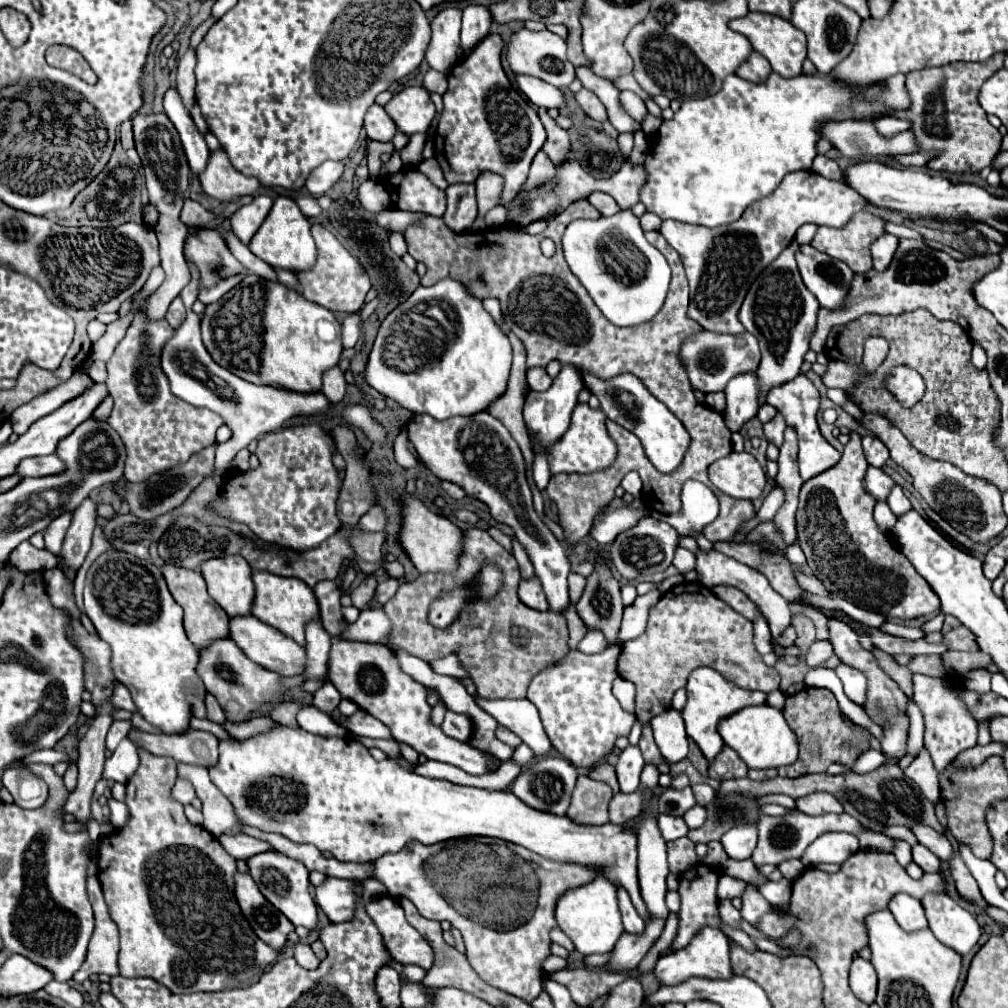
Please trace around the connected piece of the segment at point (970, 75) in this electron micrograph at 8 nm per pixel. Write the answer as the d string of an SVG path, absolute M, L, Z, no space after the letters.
M995 53L987 61L979 63L955 61L941 67L927 67L907 73L905 87L911 105L909 109L897 109L897 113L891 113L891 117L911 121L909 131L915 135L919 153L937 151L937 155L929 159L927 169L937 173L971 175L991 165L1001 147L1001 133L987 121L987 113L979 105L977 97L981 85L1003 67L1003 59L1005 53Z

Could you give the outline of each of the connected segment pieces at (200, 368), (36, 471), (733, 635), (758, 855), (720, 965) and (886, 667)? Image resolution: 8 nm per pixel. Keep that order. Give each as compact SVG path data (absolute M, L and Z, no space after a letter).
M193 263L189 264L189 269L191 281L180 293L187 316L183 325L177 329L175 337L171 337L165 343L165 349L161 355L161 367L165 369L165 375L169 377L169 383L171 383L171 391L177 397L181 397L183 401L187 401L195 407L207 407L207 409L219 413L225 419L225 423L229 425L229 429L233 431L233 437L227 443L221 443L217 447L217 455L215 455L215 469L227 469L231 465L233 457L237 455L237 451L247 447L253 439L261 439L263 435L267 435L275 429L281 429L293 417L329 411L333 407L333 403L321 391L295 393L289 389L253 385L241 377L235 377L231 371L223 369L221 365L217 365L201 341L199 315L193 313L192 309L199 293L199 272Z
M47 455L47 457L29 457L23 459L17 467L13 475L21 475L21 477L45 477L45 475L53 475L53 473L61 473L61 461L55 455Z
M699 581L681 583L669 589L651 609L645 633L621 645L619 661L619 675L633 681L637 687L635 717L643 725L639 739L641 753L645 763L655 767L667 763L667 759L655 745L651 719L671 707L673 693L687 685L687 677L693 669L713 667L743 689L759 689L765 693L779 689L779 673L763 663L753 645L753 623L715 597L713 591Z
M789 809L789 813L785 813L783 817L759 817L759 843L757 843L757 849L753 851L751 859L755 865L763 865L763 863L779 865L787 859L801 857L803 851L807 849L807 845L811 845L825 831L847 831L847 833L855 835L859 839L859 847L863 851L893 853L893 849L895 849L895 842L892 838L883 833L864 829L862 824L849 813L841 813L841 815L827 813L823 817L809 817L797 809Z
M705 927L697 937L693 937L693 941L687 947L679 949L671 955L659 957L653 973L657 977L659 987L661 985L679 985L681 981L687 981L689 977L731 979L731 977L735 977L735 973L733 973L731 959L729 959L729 939L723 931L713 929L713 927Z
M873 647L871 653L873 653L873 657L877 659L879 667L899 685L899 689L901 689L905 695L913 695L913 683L911 683L913 673L911 673L907 667L901 667L901 665L893 659L893 655L887 655L887 653L881 651L879 647Z

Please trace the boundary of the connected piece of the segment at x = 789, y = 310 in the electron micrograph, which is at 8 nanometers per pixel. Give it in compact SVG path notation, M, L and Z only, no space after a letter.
M793 241L751 285L741 311L739 319L749 333L753 333L761 347L761 363L757 367L757 375L761 381L761 403L765 403L765 393L773 385L781 385L799 375L803 357L809 351L809 339L815 333L819 303L813 293L803 285L801 275L795 263L795 249L799 247Z

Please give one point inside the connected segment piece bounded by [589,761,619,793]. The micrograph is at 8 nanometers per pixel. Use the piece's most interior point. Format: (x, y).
(604, 772)

